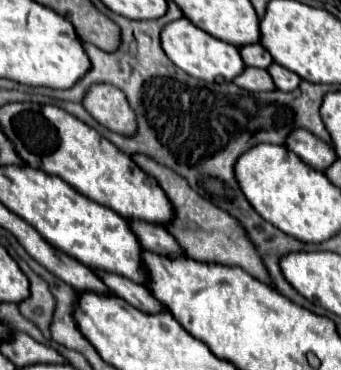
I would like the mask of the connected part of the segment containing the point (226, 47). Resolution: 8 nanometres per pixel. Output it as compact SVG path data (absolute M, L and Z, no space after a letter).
M180 18L176 22L170 22L162 30L160 40L162 40L162 48L164 48L166 56L180 70L184 70L186 74L190 74L190 76L194 76L198 80L204 80L204 82L218 82L218 84L232 82L246 68L246 64L244 64L244 60L240 56L240 50L236 46L210 36L208 32L194 26L188 18Z

